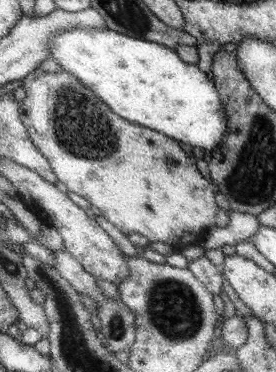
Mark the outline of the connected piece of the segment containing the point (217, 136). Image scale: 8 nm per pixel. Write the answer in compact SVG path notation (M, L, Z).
M75 26L75 29L63 30L49 38L48 45L52 59L59 64L60 69L72 72L73 75L92 88L92 91L117 115L134 124L141 124L153 131L164 132L165 135L181 143L189 143L193 147L201 147L212 153L225 141L228 133L228 115L224 109L220 95L215 93L213 85L205 73L201 73L195 65L187 65L180 59L179 53L163 44L152 43L152 40L139 39L105 28L90 28Z

